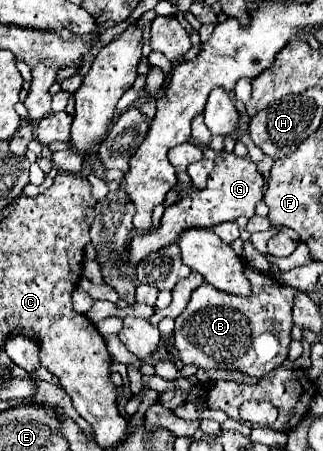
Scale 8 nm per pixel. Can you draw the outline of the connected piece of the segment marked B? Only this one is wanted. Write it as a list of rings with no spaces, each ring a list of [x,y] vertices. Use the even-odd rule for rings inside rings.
[[[245,267],[245,277],[251,281],[251,295],[241,297],[241,295],[231,295],[231,293],[221,293],[209,283],[199,285],[185,311],[175,319],[175,347],[179,349],[179,357],[185,365],[195,365],[199,369],[235,369],[245,375],[253,377],[263,377],[269,371],[277,369],[285,359],[291,343],[291,309],[293,309],[293,299],[297,295],[297,289],[285,287],[273,277],[259,273],[251,267]]]

